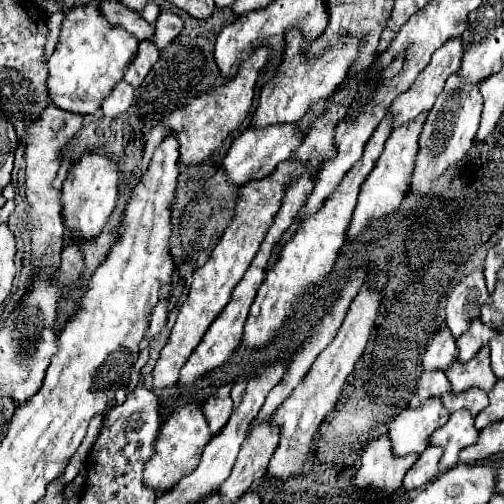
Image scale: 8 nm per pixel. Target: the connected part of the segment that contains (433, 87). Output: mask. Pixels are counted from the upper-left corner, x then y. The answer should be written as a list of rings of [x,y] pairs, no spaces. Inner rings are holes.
[[[450,39],[448,43],[444,43],[444,45],[432,55],[432,61],[430,61],[428,67],[416,77],[416,83],[414,83],[406,93],[400,93],[400,95],[392,101],[392,105],[388,107],[386,115],[392,119],[392,129],[394,129],[394,127],[400,127],[400,125],[416,119],[420,113],[432,109],[436,97],[440,95],[440,91],[442,91],[442,87],[444,87],[444,81],[460,69],[460,59],[462,59],[462,43],[460,43],[460,39]]]

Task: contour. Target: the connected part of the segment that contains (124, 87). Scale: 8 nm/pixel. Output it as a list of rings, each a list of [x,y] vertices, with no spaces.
[[[120,81],[112,89],[112,95],[108,95],[108,99],[104,99],[102,111],[104,111],[104,115],[114,117],[114,115],[126,111],[130,107],[132,99],[134,99],[134,87],[128,85],[126,81]]]

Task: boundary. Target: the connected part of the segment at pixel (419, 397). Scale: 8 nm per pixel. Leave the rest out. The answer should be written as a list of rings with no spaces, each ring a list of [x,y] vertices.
[[[432,371],[432,373],[422,373],[420,381],[418,381],[418,387],[416,387],[416,393],[410,401],[410,409],[418,407],[420,403],[424,403],[426,399],[432,399],[432,397],[442,397],[446,393],[452,393],[450,389],[450,383],[446,379],[446,375],[442,371]]]

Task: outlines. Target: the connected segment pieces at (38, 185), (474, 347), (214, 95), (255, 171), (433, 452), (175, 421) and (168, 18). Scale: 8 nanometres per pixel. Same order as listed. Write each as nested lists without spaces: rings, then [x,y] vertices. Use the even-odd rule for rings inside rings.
[[[48,105],[42,115],[32,123],[28,129],[30,137],[26,139],[26,199],[30,203],[30,223],[28,231],[32,237],[32,267],[34,273],[44,269],[46,273],[52,273],[54,267],[60,263],[60,247],[64,241],[64,219],[62,219],[62,201],[60,193],[50,187],[52,179],[56,177],[56,171],[60,167],[58,151],[64,143],[70,141],[70,137],[80,131],[84,125],[84,115],[68,115],[68,111],[60,111],[56,105]]]
[[[478,319],[472,323],[472,327],[468,327],[468,331],[464,335],[460,335],[456,339],[456,347],[458,347],[458,363],[466,363],[470,361],[484,345],[490,343],[490,339],[496,337],[496,331],[492,327],[482,325]]]
[[[262,47],[256,49],[250,59],[242,61],[240,71],[234,79],[220,85],[218,89],[212,89],[188,99],[184,107],[176,109],[164,117],[146,137],[146,147],[144,147],[144,155],[140,161],[140,171],[148,171],[148,163],[154,155],[154,149],[172,133],[176,133],[176,137],[178,137],[178,145],[180,145],[178,147],[178,151],[180,151],[178,161],[180,161],[180,165],[190,167],[190,165],[204,163],[222,145],[222,141],[232,131],[236,131],[242,125],[242,121],[246,119],[246,115],[252,107],[254,83],[260,77],[260,69],[264,67],[266,59],[268,59],[268,49],[262,49]]]
[[[272,125],[272,127],[264,127],[264,129],[246,129],[242,135],[238,135],[230,147],[230,151],[226,153],[222,167],[226,173],[226,181],[232,187],[242,187],[246,181],[250,181],[254,175],[268,175],[278,163],[286,161],[290,157],[290,153],[302,143],[302,133],[298,133],[296,125]]]
[[[428,447],[418,461],[414,463],[414,467],[406,473],[404,477],[404,489],[412,491],[412,489],[420,489],[426,487],[428,483],[432,483],[438,475],[438,461],[440,461],[442,449],[440,447]]]
[[[186,405],[186,407],[176,409],[158,433],[156,453],[154,453],[152,461],[146,463],[146,467],[144,467],[144,485],[154,489],[156,493],[172,491],[172,487],[176,487],[176,483],[182,477],[190,475],[198,467],[202,451],[210,439],[212,439],[212,435],[208,431],[206,417],[198,405]]]
[[[162,9],[156,19],[156,35],[152,37],[152,41],[156,43],[158,49],[164,49],[176,35],[180,35],[180,31],[182,31],[182,19],[176,13]]]

